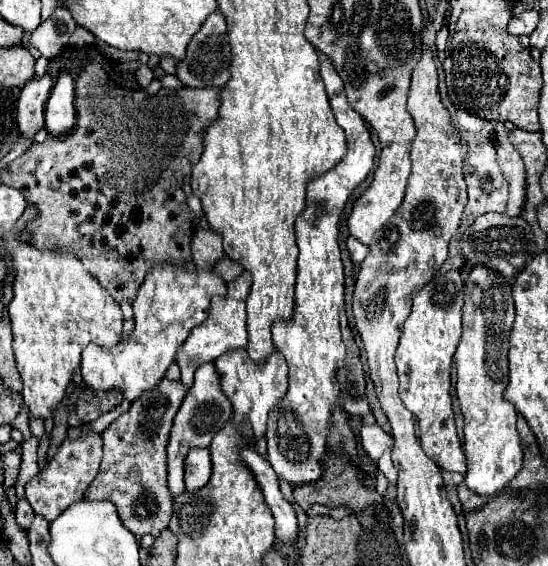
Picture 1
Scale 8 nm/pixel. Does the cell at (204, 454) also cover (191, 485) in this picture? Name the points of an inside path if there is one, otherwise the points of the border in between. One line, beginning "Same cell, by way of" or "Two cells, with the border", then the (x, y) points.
Same cell, by way of (192, 484)

